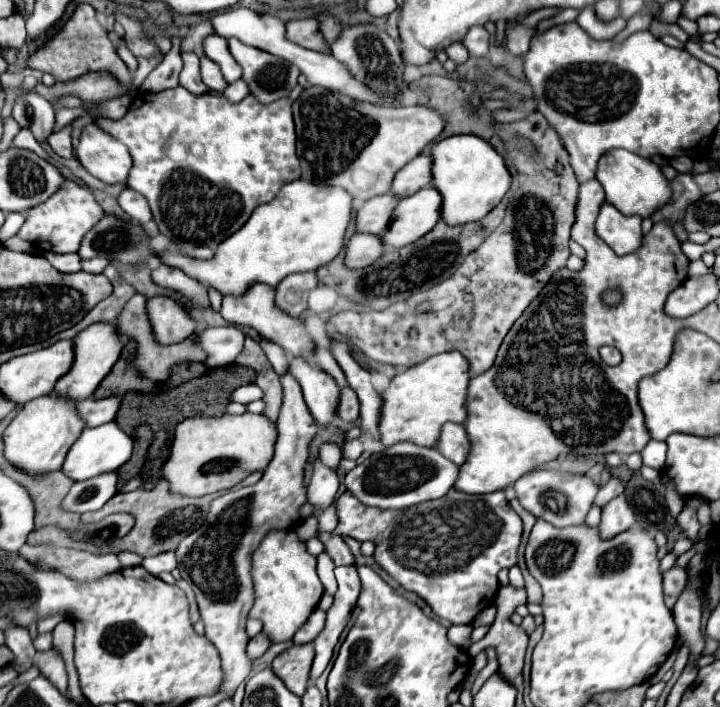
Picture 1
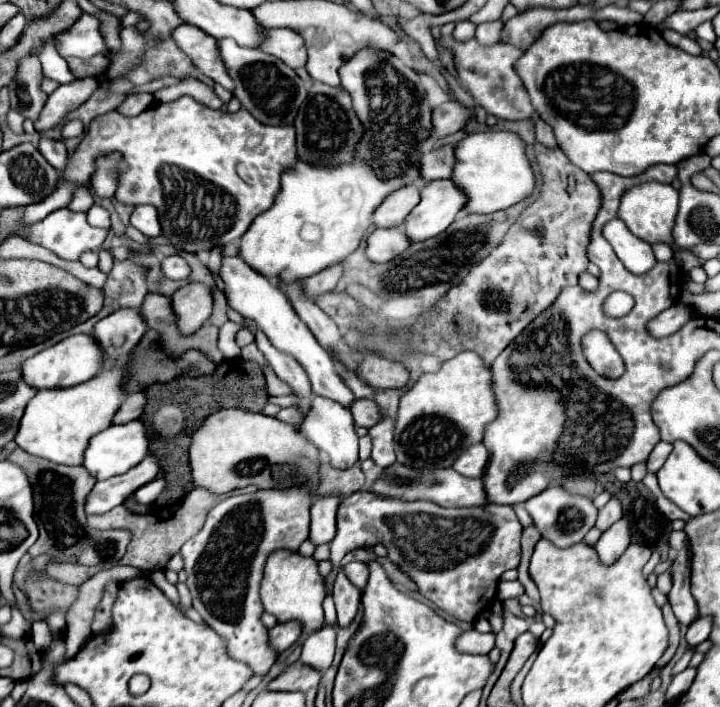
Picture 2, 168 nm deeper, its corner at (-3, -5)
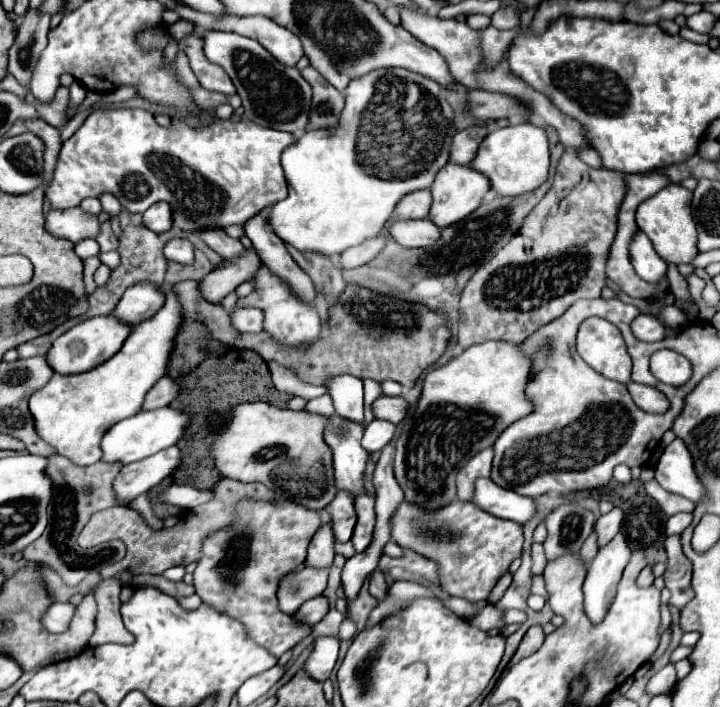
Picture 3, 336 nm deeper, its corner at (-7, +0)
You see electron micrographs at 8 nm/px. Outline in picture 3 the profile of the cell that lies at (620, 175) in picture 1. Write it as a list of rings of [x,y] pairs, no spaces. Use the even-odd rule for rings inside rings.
[[[668,184],[662,192],[644,200],[636,210],[638,228],[650,238],[658,256],[668,264],[690,264],[698,256],[698,232],[692,220],[692,192],[680,184]]]

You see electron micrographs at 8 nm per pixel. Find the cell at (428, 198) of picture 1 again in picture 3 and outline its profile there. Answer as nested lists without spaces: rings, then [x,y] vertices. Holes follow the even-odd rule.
[[[446,164],[436,174],[436,180],[432,184],[434,202],[432,202],[432,208],[430,208],[430,220],[434,220],[440,228],[446,228],[446,226],[454,224],[454,222],[466,218],[468,214],[472,214],[480,206],[482,198],[488,194],[490,188],[492,188],[490,180],[482,172],[478,172],[478,170],[470,168],[470,166]]]

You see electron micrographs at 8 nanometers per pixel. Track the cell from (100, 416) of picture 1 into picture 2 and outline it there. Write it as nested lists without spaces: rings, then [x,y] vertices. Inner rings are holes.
[[[132,393],[124,399],[124,403],[120,405],[120,409],[116,411],[116,415],[112,417],[112,423],[128,423],[128,421],[134,421],[140,417],[142,409],[144,409],[144,403],[146,403],[146,397],[144,393]]]

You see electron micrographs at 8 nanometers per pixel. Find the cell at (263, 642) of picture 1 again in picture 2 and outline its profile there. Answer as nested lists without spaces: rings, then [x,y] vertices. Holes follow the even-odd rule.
[[[278,623],[274,629],[270,629],[268,637],[270,637],[270,641],[268,641],[270,647],[274,651],[282,653],[296,643],[296,639],[300,637],[300,627],[298,627],[298,623]]]

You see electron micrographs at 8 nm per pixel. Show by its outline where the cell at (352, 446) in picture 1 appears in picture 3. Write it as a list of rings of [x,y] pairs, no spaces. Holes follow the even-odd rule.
[[[374,420],[366,426],[364,430],[364,438],[362,438],[362,446],[368,452],[378,452],[382,450],[390,440],[394,440],[396,436],[396,426],[384,420]]]

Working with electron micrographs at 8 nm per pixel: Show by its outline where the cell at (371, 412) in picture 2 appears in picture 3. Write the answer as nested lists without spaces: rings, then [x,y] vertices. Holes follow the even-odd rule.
[[[380,396],[372,406],[376,418],[388,420],[392,424],[400,424],[408,416],[408,408],[410,404],[404,398],[392,398],[392,396]]]

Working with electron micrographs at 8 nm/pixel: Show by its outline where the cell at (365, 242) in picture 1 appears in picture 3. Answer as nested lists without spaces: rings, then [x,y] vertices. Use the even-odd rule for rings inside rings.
[[[398,220],[390,226],[390,236],[408,248],[428,248],[434,246],[440,238],[442,228],[432,220]]]

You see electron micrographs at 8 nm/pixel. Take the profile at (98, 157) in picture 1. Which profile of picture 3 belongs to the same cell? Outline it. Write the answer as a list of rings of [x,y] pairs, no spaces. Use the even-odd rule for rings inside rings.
[[[102,194],[100,202],[102,202],[102,210],[110,216],[110,220],[116,218],[120,214],[120,210],[122,210],[122,206],[120,206],[118,198],[114,198],[114,194]]]

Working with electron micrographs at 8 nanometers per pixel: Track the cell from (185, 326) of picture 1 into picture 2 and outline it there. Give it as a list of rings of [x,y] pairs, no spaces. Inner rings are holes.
[[[190,283],[170,297],[176,325],[182,335],[196,333],[212,313],[212,293],[202,283]]]

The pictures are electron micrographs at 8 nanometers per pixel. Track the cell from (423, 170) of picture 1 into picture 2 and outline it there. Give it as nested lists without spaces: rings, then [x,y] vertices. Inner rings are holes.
[[[454,145],[438,147],[420,157],[420,179],[430,183],[436,179],[448,179],[454,165]]]

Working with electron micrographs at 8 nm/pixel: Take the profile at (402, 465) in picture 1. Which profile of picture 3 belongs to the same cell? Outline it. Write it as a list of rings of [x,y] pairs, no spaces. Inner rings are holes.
[[[478,478],[476,492],[474,492],[474,504],[496,518],[512,520],[520,526],[530,522],[536,514],[536,502],[534,498],[520,496],[512,490],[506,490],[498,484],[494,484],[490,478]]]

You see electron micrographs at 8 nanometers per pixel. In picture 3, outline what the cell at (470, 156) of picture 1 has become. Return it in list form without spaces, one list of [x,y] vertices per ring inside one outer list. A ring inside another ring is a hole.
[[[530,122],[518,126],[496,128],[478,148],[478,158],[470,164],[476,170],[482,170],[490,178],[492,188],[502,196],[520,196],[530,190],[536,190],[548,178],[550,168],[550,146],[544,128],[538,128]]]

